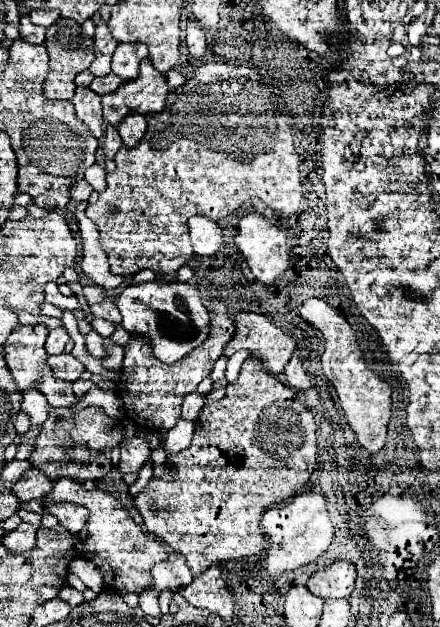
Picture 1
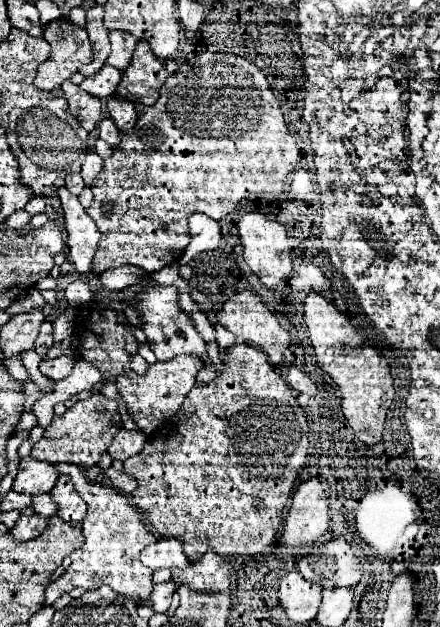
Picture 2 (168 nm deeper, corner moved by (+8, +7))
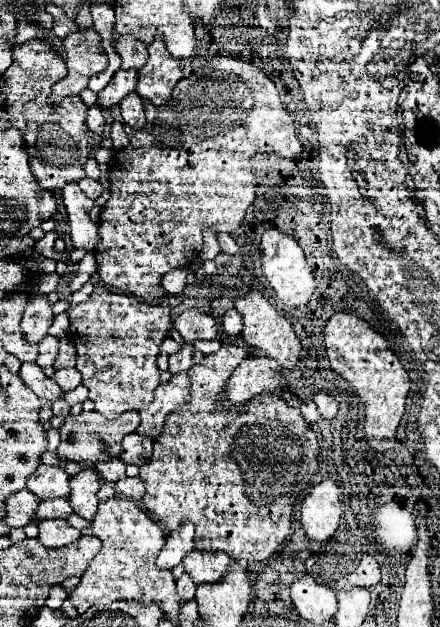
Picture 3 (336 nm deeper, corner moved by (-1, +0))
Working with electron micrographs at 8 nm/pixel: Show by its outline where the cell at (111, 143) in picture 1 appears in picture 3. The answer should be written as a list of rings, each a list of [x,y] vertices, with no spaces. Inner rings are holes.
[[[113,122],[113,124],[111,124],[111,140],[113,140],[113,148],[115,148],[115,150],[123,148],[125,142],[129,142],[129,138],[127,138],[121,122]]]

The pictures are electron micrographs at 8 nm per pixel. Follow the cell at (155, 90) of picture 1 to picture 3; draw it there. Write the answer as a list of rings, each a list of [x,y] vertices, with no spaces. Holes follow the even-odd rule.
[[[155,38],[149,46],[149,60],[139,70],[137,94],[147,102],[155,100],[153,104],[165,104],[165,100],[171,98],[171,92],[181,78],[181,62],[169,54],[163,40]]]

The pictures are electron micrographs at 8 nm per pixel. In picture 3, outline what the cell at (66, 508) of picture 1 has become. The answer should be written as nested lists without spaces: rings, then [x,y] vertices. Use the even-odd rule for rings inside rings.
[[[83,468],[79,474],[71,478],[71,494],[69,502],[75,510],[75,514],[83,516],[85,520],[93,520],[97,514],[97,490],[101,488],[99,484],[99,474],[95,468]]]

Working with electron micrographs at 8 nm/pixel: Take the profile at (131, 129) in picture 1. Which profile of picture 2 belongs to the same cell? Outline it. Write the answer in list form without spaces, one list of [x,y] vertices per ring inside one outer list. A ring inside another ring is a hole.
[[[112,97],[106,107],[108,107],[108,115],[112,117],[112,121],[116,123],[116,127],[120,131],[130,133],[134,129],[134,125],[136,125],[136,109],[134,109],[132,101]]]

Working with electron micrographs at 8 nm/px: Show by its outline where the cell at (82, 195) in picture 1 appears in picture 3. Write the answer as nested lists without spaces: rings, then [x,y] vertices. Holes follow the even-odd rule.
[[[83,178],[83,180],[79,180],[79,186],[81,186],[81,190],[83,190],[91,200],[97,200],[97,198],[103,194],[103,186],[101,186],[101,182],[97,182],[97,180]]]

